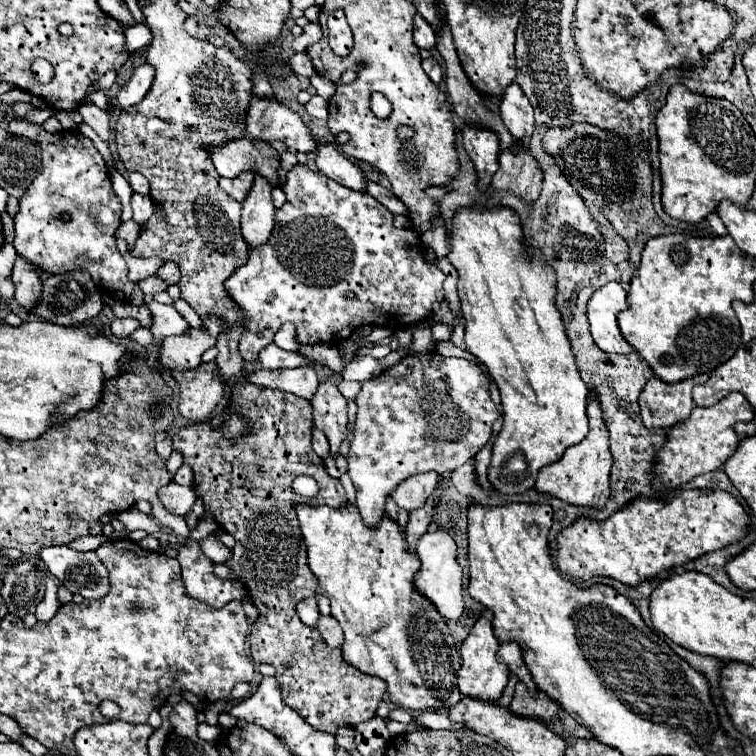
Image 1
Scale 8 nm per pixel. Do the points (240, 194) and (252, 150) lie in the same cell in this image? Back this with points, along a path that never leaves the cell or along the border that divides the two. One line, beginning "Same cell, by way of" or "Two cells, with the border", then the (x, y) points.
Two cells, with the border (220, 177), (234, 179), (237, 178), (241, 173), (244, 173), (245, 171), (252, 171), (255, 173)

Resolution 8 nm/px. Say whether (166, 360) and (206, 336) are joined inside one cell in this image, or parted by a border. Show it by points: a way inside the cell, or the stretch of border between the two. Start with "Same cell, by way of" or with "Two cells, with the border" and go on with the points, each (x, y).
Same cell, by way of (168, 352)

